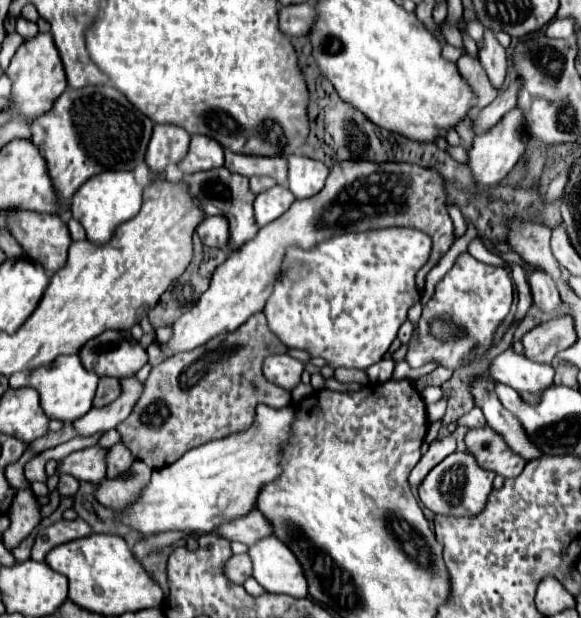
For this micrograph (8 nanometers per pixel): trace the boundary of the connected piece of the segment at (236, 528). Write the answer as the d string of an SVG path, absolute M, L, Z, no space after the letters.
M253 509L251 513L239 517L239 519L223 523L215 531L215 535L217 537L225 537L227 541L239 541L239 543L245 543L245 545L253 545L261 537L271 535L271 525L261 515L261 511Z

